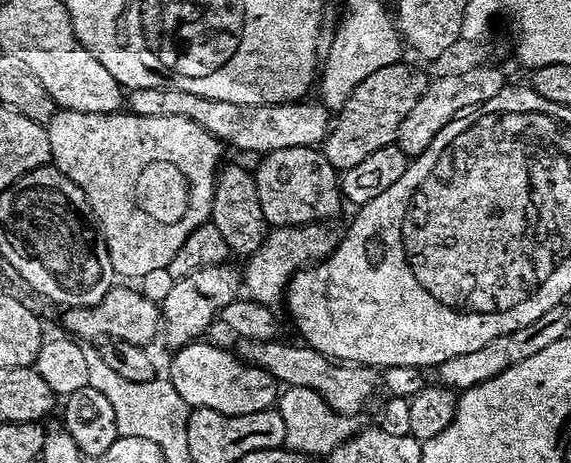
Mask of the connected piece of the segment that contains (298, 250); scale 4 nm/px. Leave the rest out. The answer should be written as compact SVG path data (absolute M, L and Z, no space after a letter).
M308 222L304 226L278 226L269 229L267 237L262 240L262 244L253 254L247 255L248 264L242 269L242 286L246 291L247 297L253 302L263 306L275 307L276 301L285 297L288 283L293 276L309 264L320 264L327 259L328 255L336 249L338 245L338 234L331 230L331 225L324 222Z

